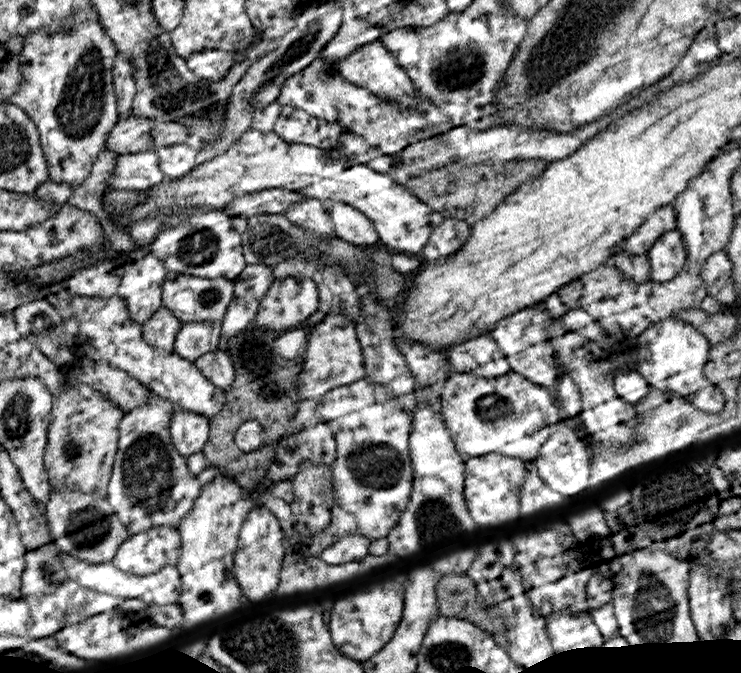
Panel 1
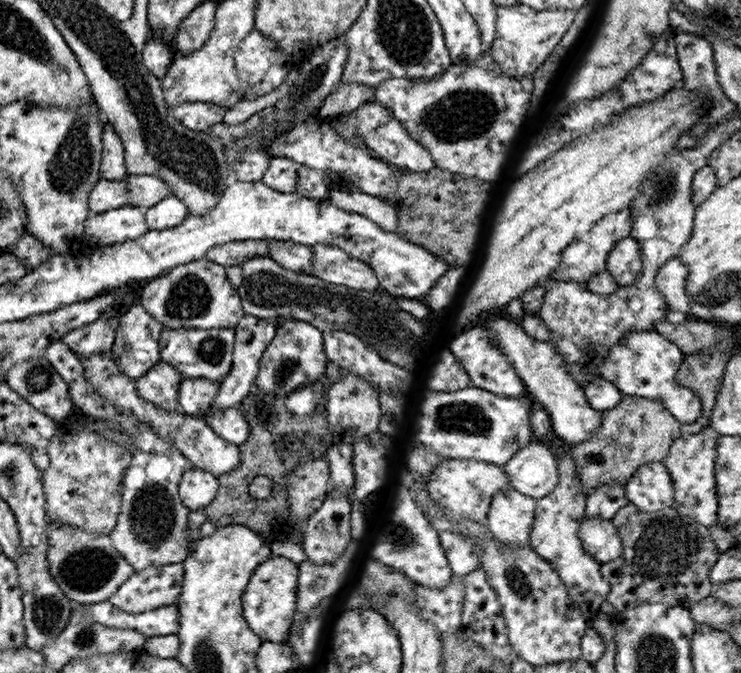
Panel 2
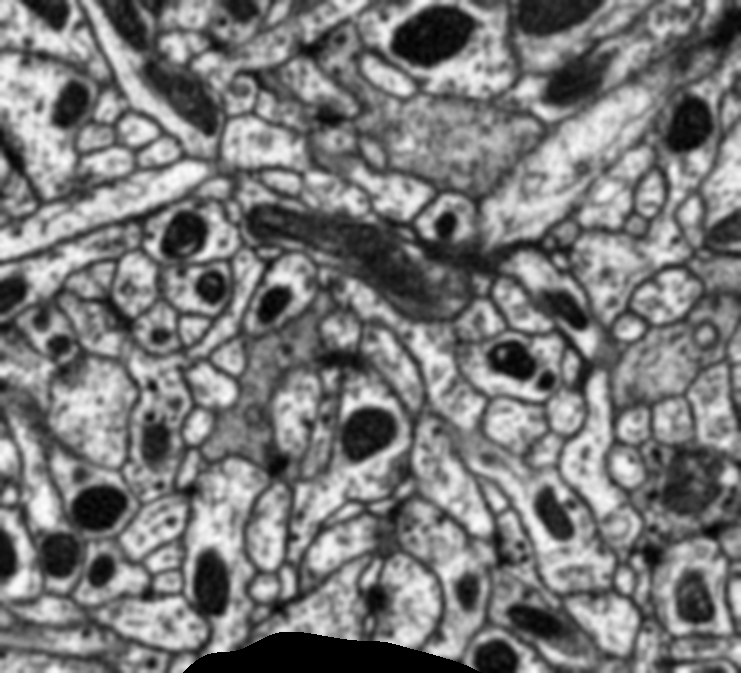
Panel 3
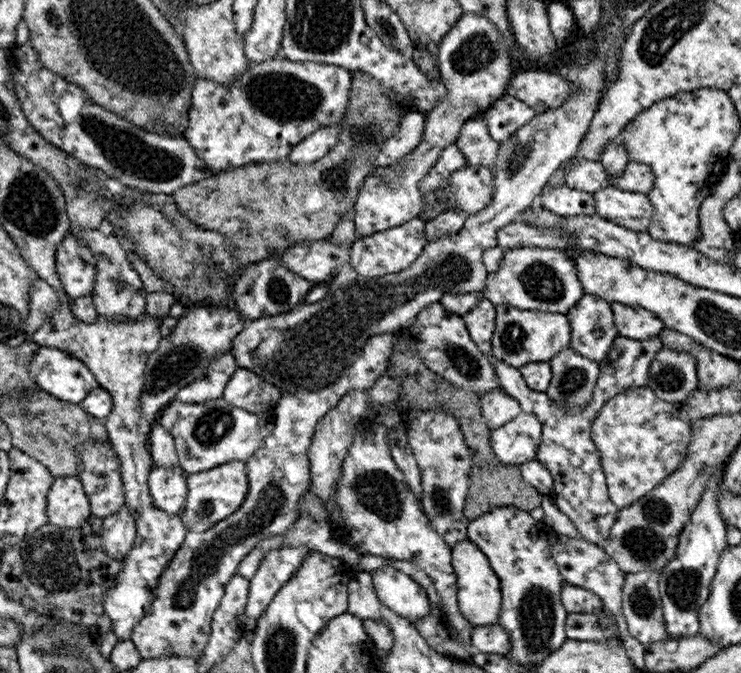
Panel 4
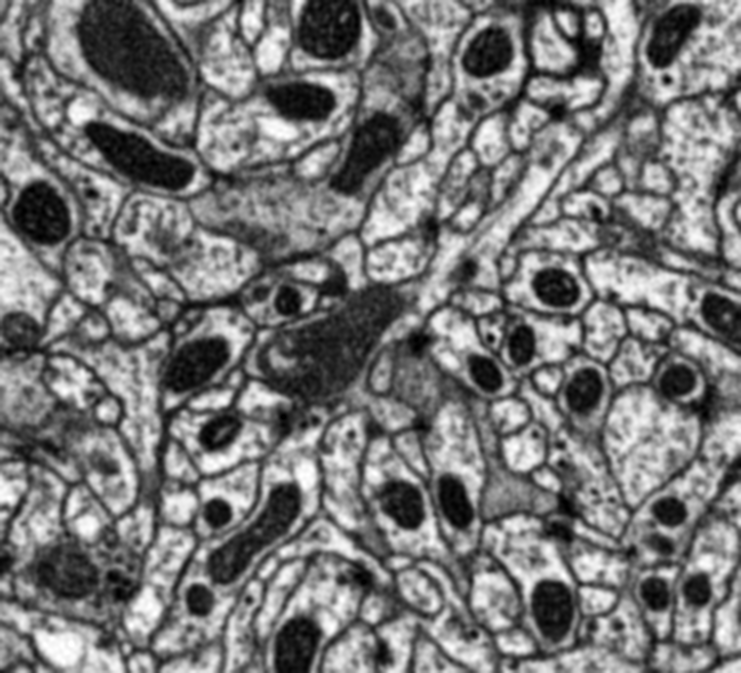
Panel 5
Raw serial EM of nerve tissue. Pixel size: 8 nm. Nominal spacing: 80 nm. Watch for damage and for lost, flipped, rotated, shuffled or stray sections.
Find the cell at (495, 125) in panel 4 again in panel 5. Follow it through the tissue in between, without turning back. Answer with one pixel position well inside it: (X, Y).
(528, 116)

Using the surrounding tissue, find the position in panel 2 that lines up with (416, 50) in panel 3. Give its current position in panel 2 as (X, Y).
(440, 129)

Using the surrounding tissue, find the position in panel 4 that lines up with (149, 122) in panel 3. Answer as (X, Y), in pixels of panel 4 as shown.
(569, 165)

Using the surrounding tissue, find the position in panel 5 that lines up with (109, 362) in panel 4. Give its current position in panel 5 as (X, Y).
(123, 369)

